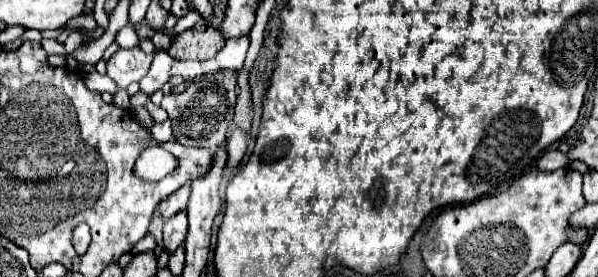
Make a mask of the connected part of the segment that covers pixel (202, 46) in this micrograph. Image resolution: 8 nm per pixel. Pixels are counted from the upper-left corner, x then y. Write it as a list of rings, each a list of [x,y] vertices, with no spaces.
[[[200,20],[194,28],[176,34],[170,56],[176,60],[210,60],[224,48],[224,44],[226,40],[220,30],[206,20]]]

